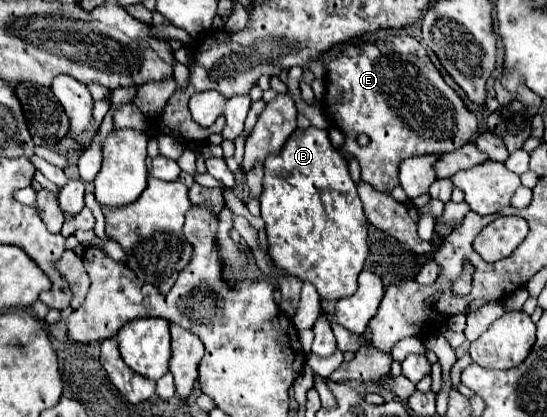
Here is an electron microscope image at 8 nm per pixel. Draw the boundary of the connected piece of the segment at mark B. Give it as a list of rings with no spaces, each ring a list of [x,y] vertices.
[[[307,127],[297,129],[279,155],[269,155],[263,165],[263,195],[261,217],[265,221],[265,233],[269,243],[269,257],[277,267],[315,285],[323,299],[343,299],[357,291],[357,277],[363,269],[369,245],[367,245],[367,219],[357,195],[357,187],[349,175],[345,155],[335,149],[325,129]]]

